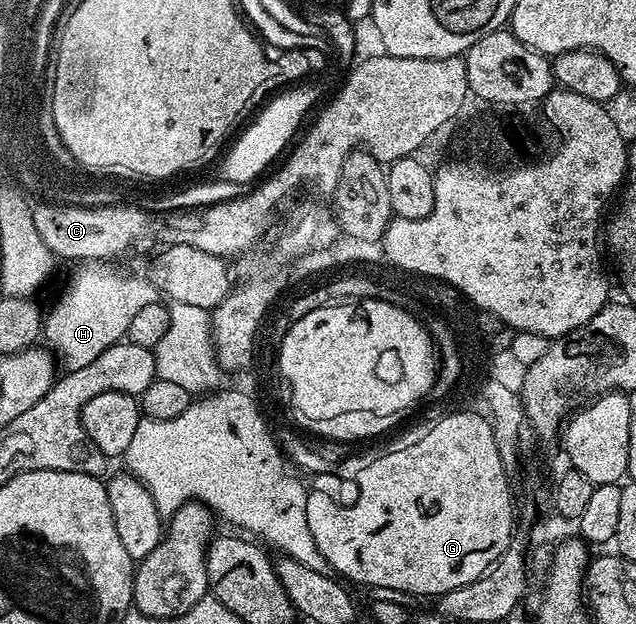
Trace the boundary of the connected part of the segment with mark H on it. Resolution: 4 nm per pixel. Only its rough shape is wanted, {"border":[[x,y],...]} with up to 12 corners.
{"border":[[85,265],[43,319],[65,371],[86,368],[158,301],[147,277]]}

